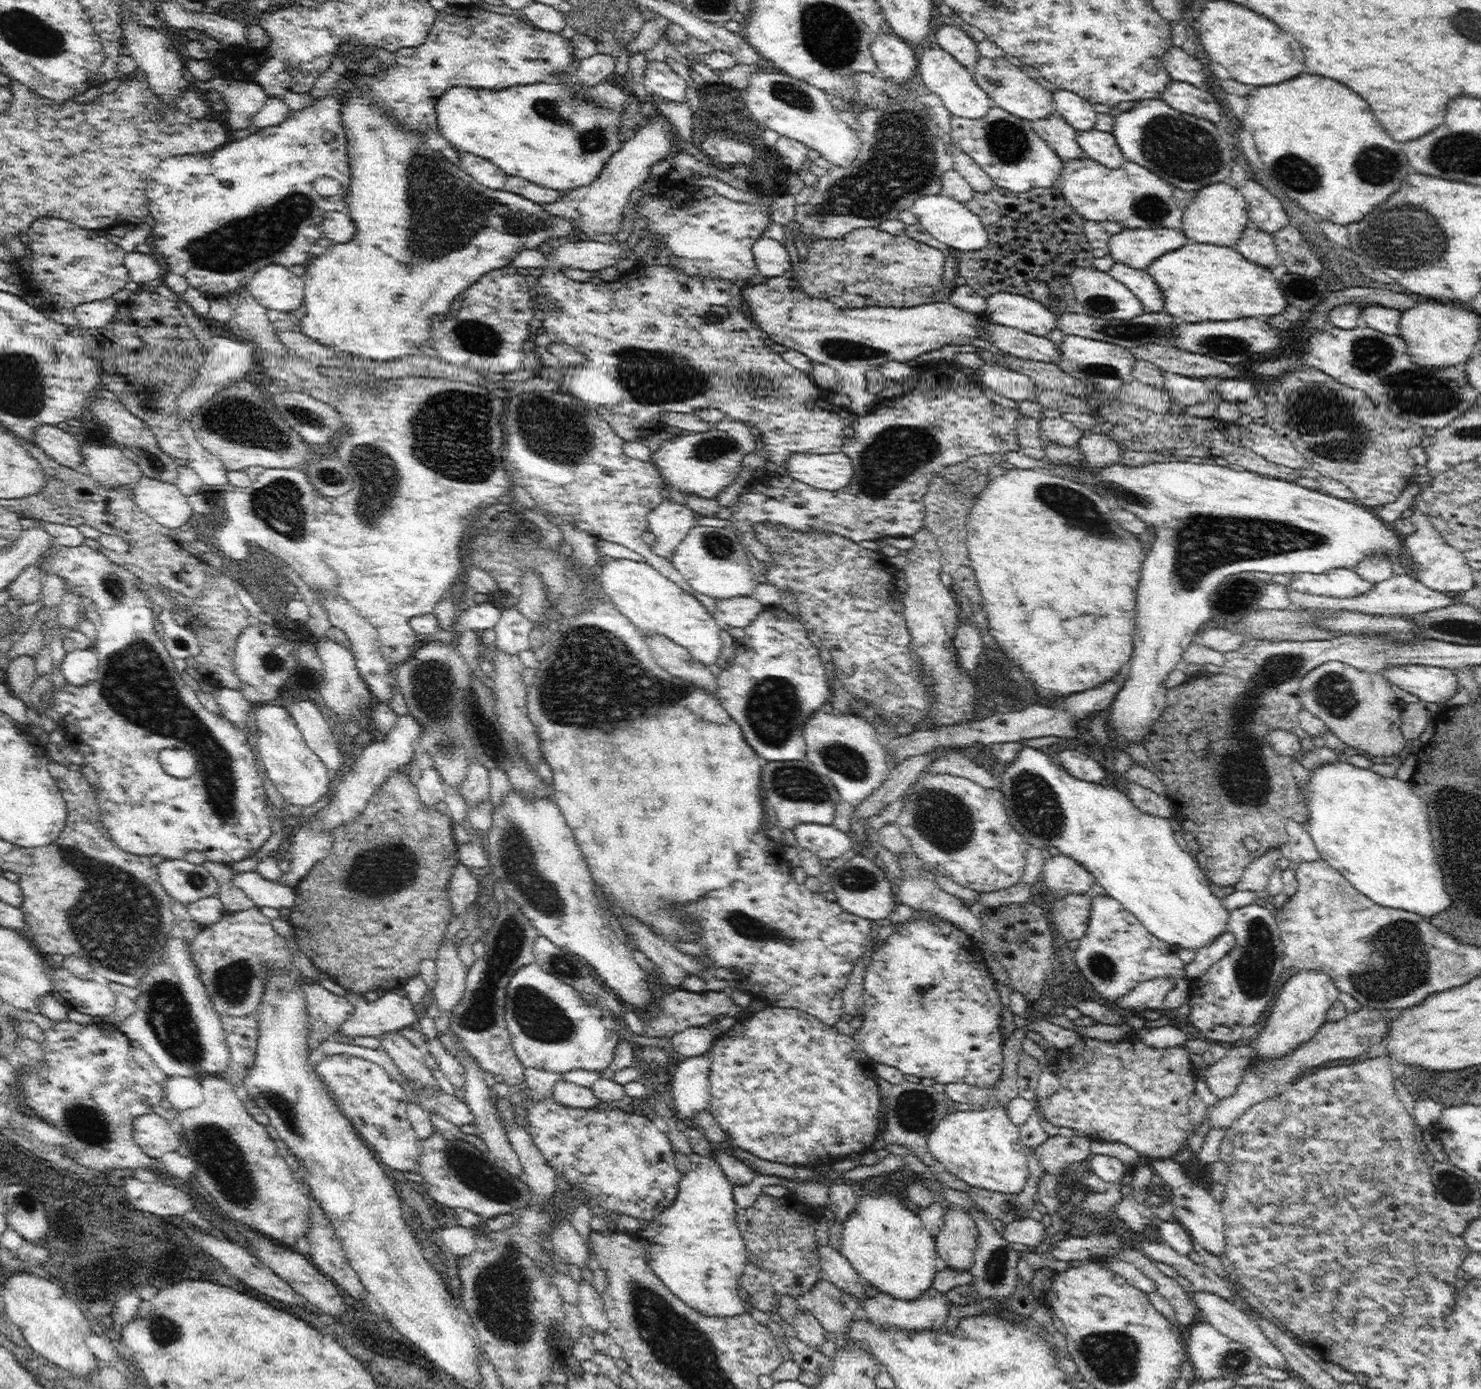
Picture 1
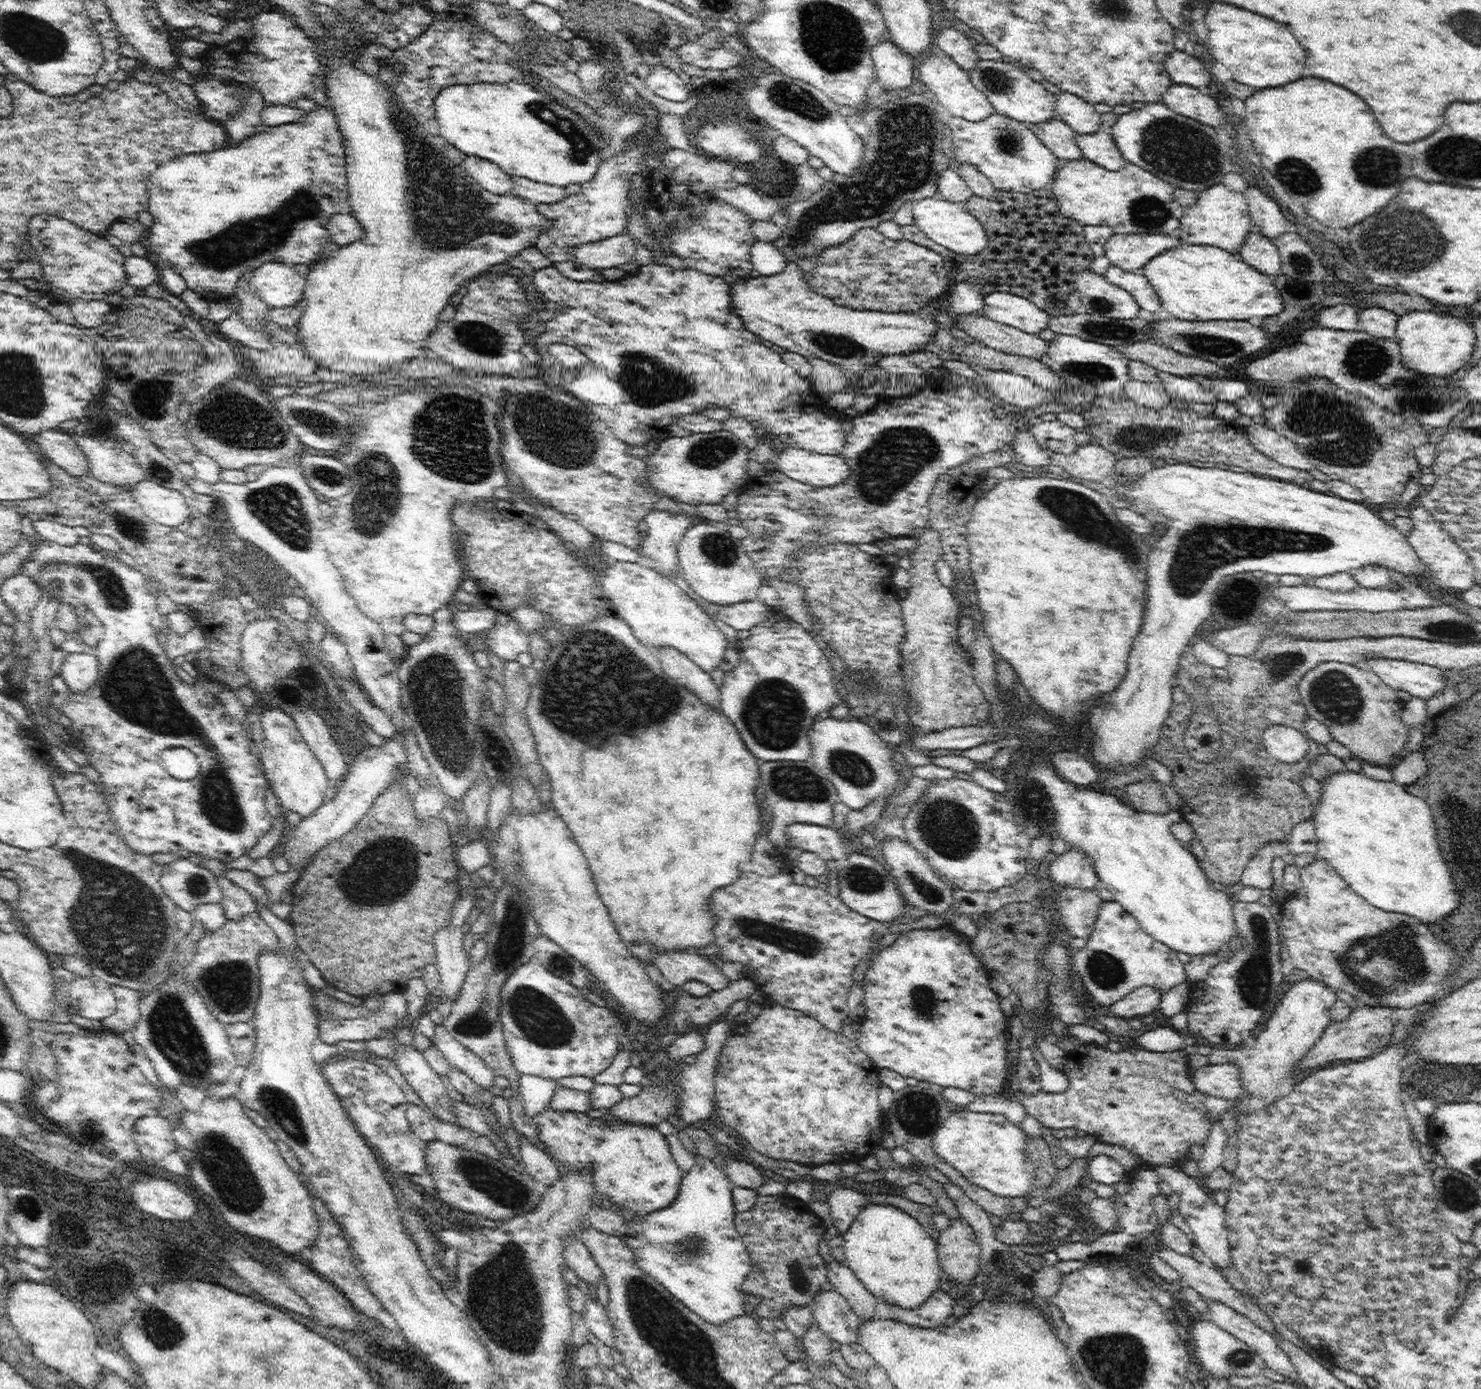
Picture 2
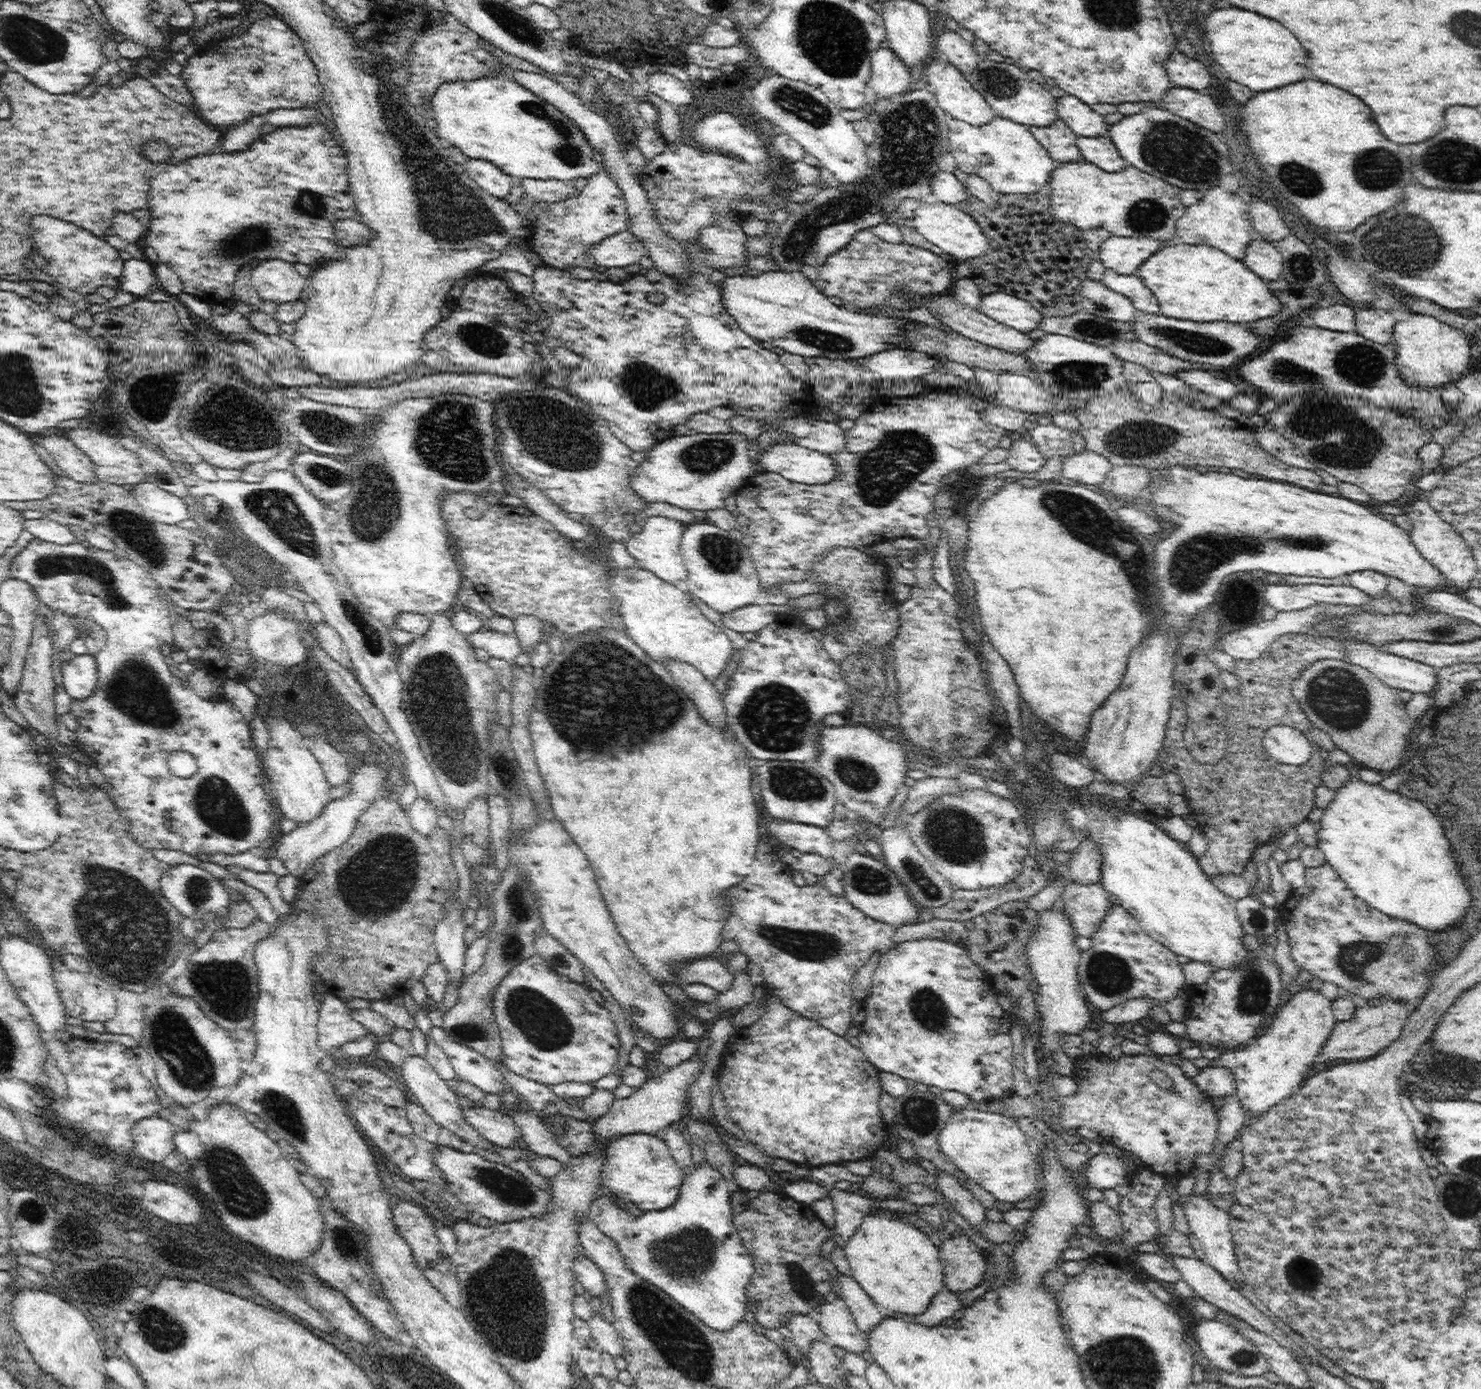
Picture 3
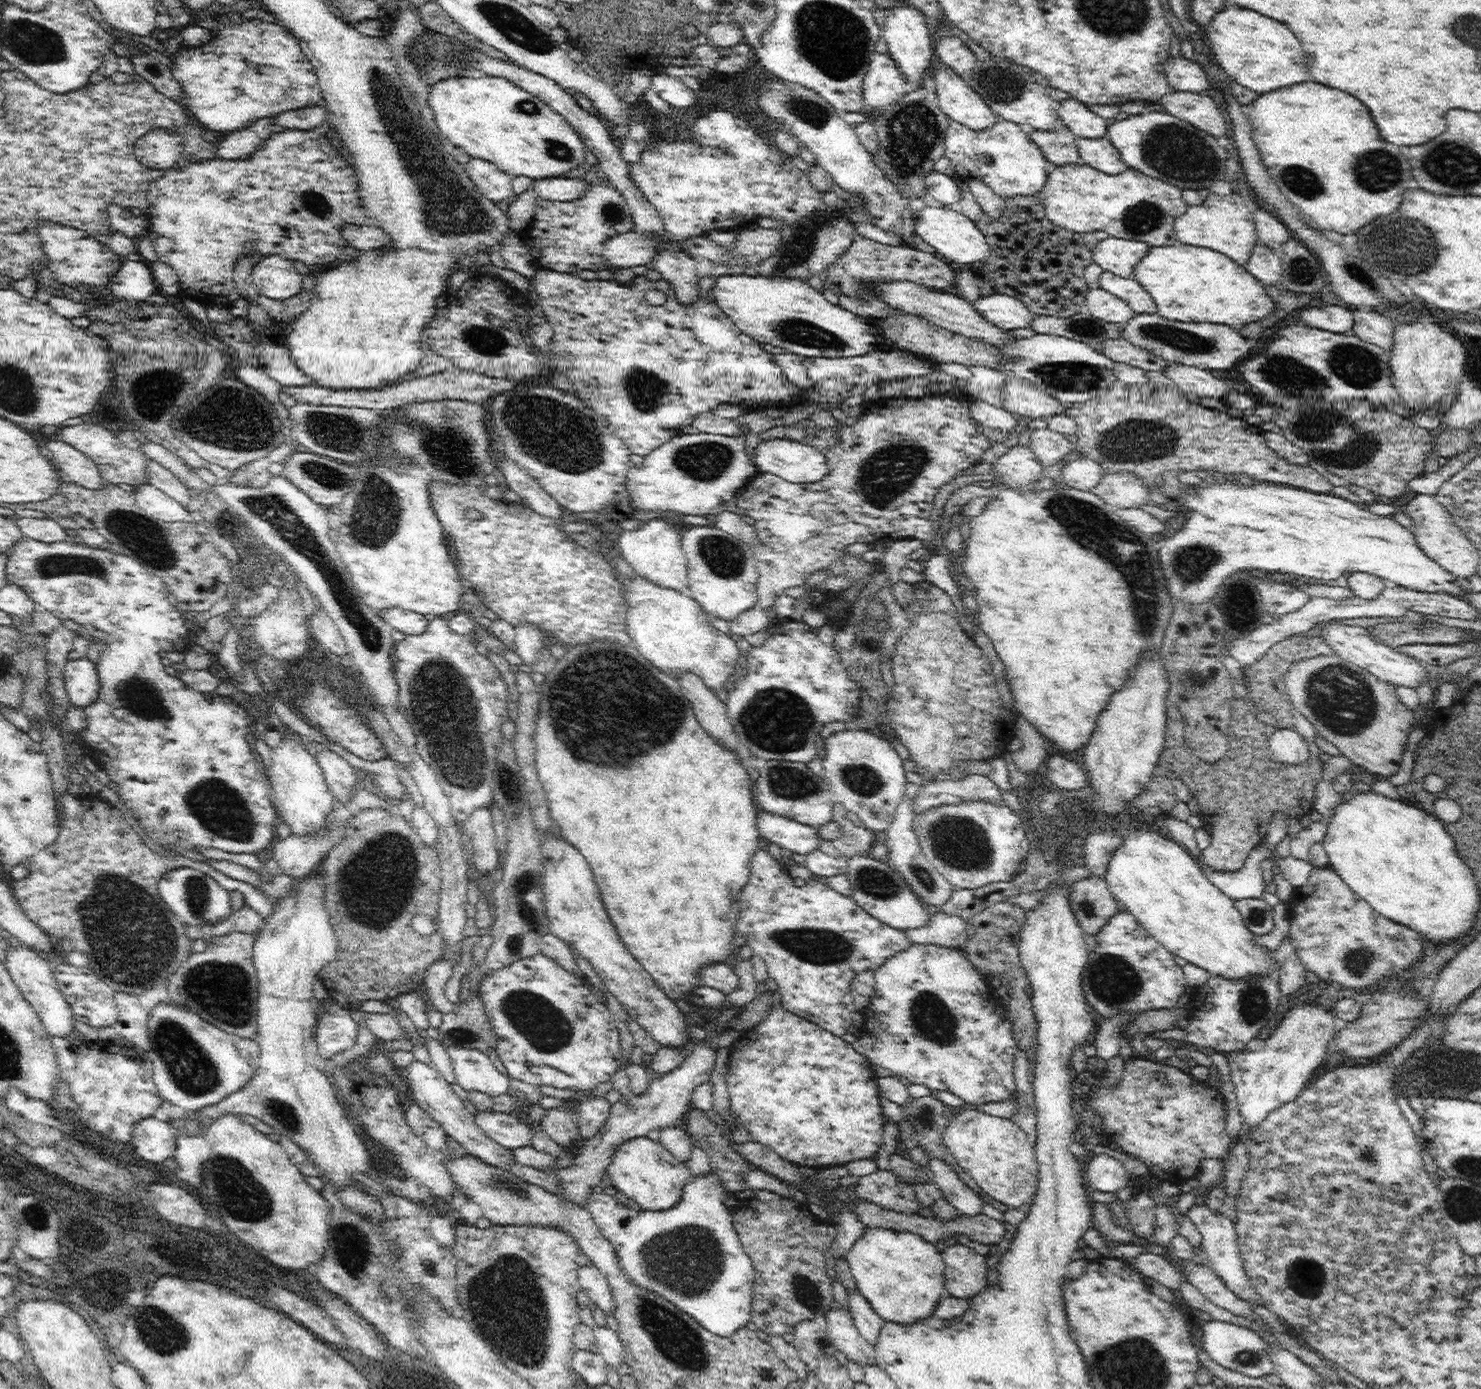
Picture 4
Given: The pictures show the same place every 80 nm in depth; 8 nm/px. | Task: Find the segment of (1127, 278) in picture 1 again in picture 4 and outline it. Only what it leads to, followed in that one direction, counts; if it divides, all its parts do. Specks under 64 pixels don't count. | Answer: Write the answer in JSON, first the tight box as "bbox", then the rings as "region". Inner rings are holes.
{"bbox":[1099,272,1156,314],"region":[[[1103,272],[1099,282],[1100,289],[1104,289],[1106,293],[1124,301],[1124,304],[1128,305],[1134,314],[1156,312],[1150,293],[1136,282],[1136,279],[1132,277],[1124,279],[1110,272]]]}

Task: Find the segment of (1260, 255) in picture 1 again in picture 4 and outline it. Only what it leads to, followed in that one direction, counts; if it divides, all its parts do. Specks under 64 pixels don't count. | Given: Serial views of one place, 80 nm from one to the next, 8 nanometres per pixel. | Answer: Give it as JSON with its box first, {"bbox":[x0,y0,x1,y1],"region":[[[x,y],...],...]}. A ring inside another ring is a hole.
{"bbox":[1244,243,1283,286],"region":[[[1261,243],[1254,247],[1252,254],[1244,266],[1246,271],[1266,286],[1277,286],[1283,273],[1280,254]]]}

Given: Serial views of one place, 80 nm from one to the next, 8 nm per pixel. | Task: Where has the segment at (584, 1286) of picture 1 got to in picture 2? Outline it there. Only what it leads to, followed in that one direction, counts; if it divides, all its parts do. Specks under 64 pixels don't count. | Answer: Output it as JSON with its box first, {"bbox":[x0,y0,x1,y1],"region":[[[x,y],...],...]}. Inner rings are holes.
{"bbox":[583,1294,618,1350],"region":[[[589,1294],[586,1298],[586,1311],[583,1313],[586,1326],[600,1343],[612,1350],[618,1350],[615,1328],[610,1322],[607,1311],[599,1302],[593,1301]]]}

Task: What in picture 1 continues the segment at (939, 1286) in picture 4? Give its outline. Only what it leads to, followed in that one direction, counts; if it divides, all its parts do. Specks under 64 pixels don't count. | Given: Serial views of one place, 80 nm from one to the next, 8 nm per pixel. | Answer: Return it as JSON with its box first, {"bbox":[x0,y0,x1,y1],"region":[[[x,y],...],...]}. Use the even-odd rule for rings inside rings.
{"bbox":[841,1194,941,1304],"region":[[[880,1194],[860,1199],[856,1210],[843,1224],[841,1254],[846,1257],[865,1284],[869,1284],[884,1296],[910,1304],[912,1301],[920,1300],[923,1294],[933,1287],[941,1265],[935,1250],[935,1236],[925,1227],[918,1214],[909,1211],[899,1202],[900,1196]]]}

